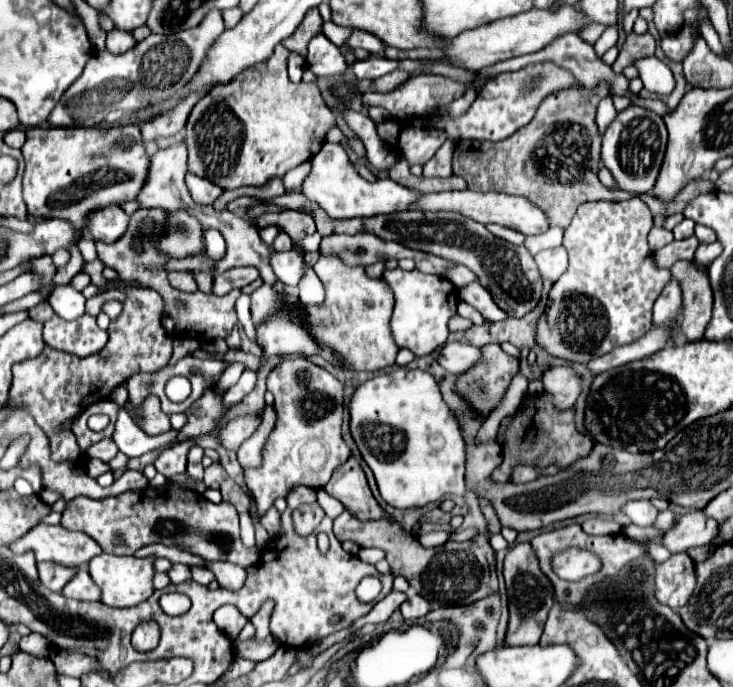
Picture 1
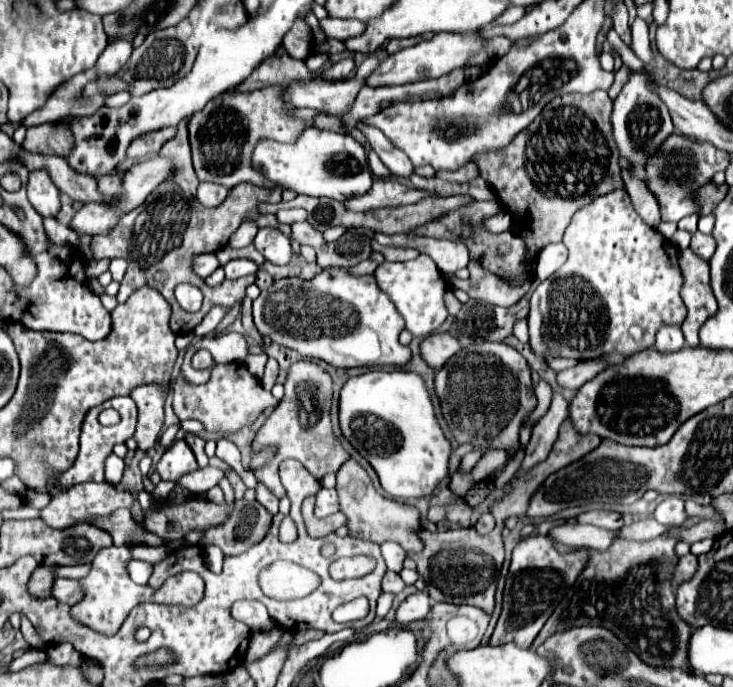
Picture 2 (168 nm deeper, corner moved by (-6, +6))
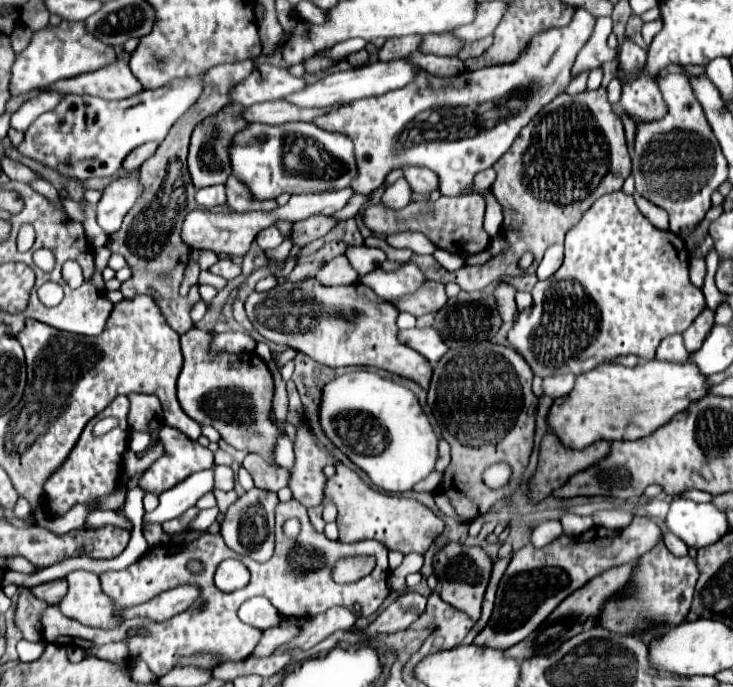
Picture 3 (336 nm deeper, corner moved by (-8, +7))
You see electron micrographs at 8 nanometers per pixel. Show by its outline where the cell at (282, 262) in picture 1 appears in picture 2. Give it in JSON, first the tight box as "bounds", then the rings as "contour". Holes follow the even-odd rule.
{"bounds":[253,227,293,265],"contour":[[[277,227],[259,229],[259,233],[253,239],[253,245],[267,261],[271,261],[275,265],[287,265],[291,261],[291,253],[293,253],[291,241]]]}

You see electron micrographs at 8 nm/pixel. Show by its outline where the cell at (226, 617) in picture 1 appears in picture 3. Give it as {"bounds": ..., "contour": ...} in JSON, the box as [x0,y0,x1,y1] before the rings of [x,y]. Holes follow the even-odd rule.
{"bounds":[239,598,281,630],"contour":[[[249,598],[239,608],[239,620],[259,630],[265,630],[279,624],[281,614],[275,610],[275,606],[267,598]]]}

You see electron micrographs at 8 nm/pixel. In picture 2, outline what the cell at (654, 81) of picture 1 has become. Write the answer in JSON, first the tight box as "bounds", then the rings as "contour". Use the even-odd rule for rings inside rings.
{"bounds":[631,19,653,63],"contour":[[[635,19],[633,25],[633,43],[631,43],[631,49],[635,51],[635,55],[649,63],[653,59],[653,53],[651,53],[651,41],[649,41],[649,31],[647,31],[647,23],[643,19]]]}

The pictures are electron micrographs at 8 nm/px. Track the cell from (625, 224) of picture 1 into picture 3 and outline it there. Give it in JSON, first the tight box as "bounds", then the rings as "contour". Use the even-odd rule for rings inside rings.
{"bounds":[507,190,705,378],"contour":[[[617,190],[617,192],[611,192],[611,194],[605,194],[601,196],[585,214],[583,218],[579,220],[577,226],[573,226],[564,241],[564,260],[563,266],[547,280],[543,282],[537,282],[535,284],[535,304],[529,308],[529,310],[523,310],[517,320],[515,320],[515,326],[509,330],[507,334],[507,340],[509,344],[527,360],[527,364],[531,366],[531,370],[541,376],[541,378],[547,378],[547,376],[553,376],[553,374],[561,374],[561,372],[577,372],[577,374],[583,374],[607,360],[613,360],[615,356],[623,356],[623,354],[635,354],[639,358],[645,358],[645,360],[651,360],[655,358],[655,350],[657,350],[657,344],[669,336],[669,334],[681,334],[685,332],[693,320],[701,314],[701,310],[705,308],[705,298],[703,298],[703,292],[691,284],[689,280],[689,250],[687,250],[687,244],[685,240],[675,234],[675,232],[669,232],[669,230],[659,230],[655,228],[641,212],[639,208],[635,206],[633,202],[633,196]]]}

